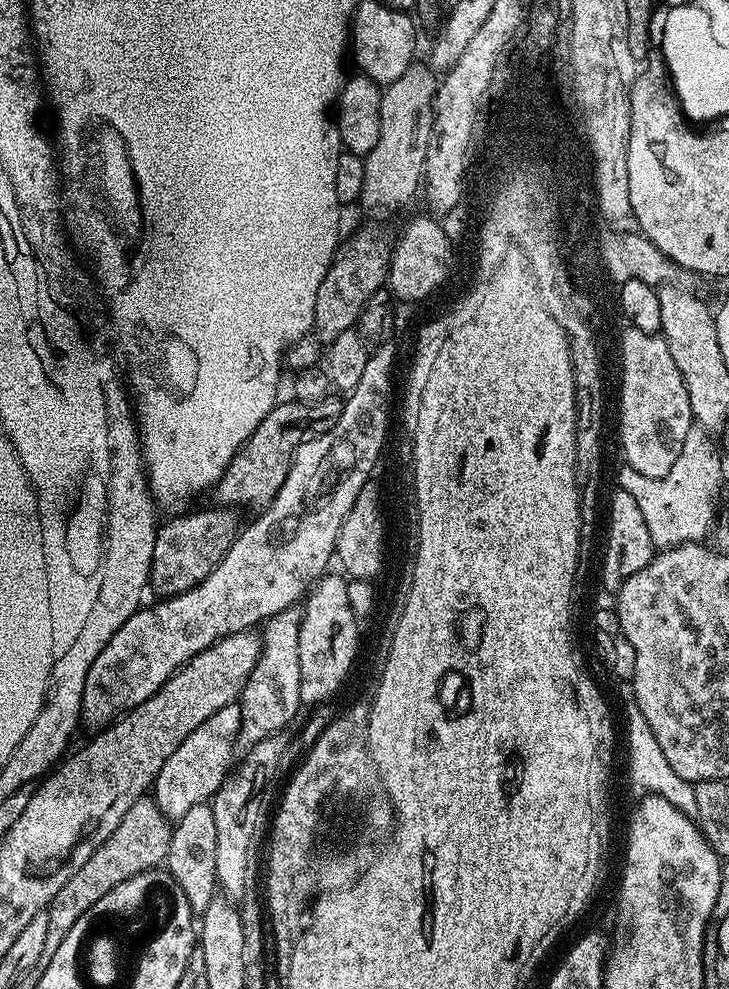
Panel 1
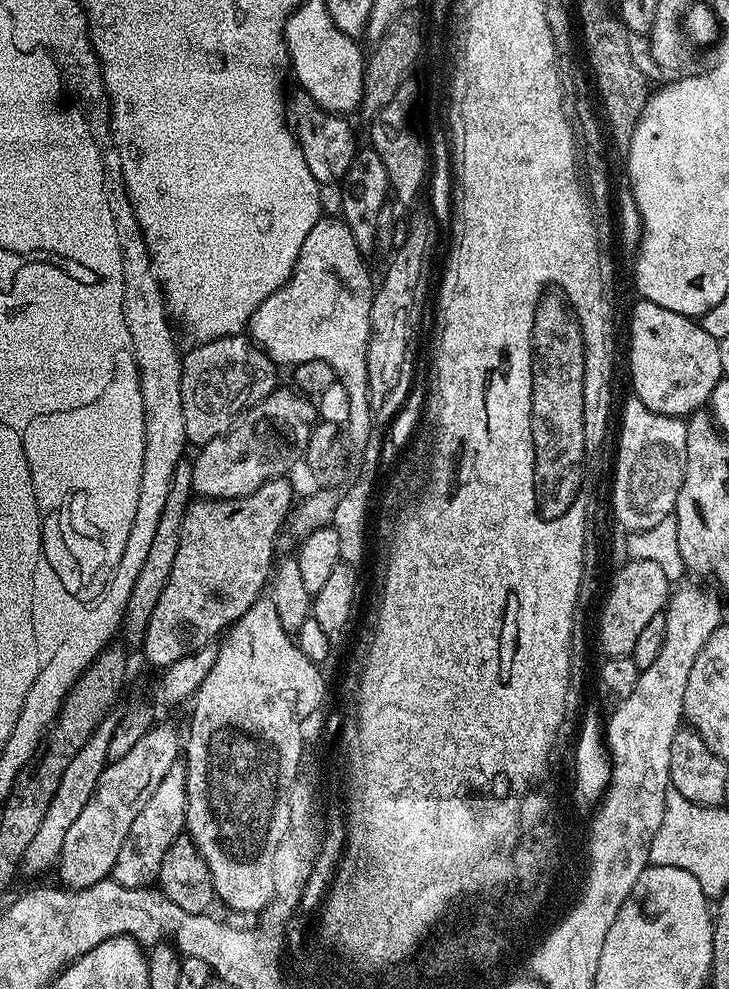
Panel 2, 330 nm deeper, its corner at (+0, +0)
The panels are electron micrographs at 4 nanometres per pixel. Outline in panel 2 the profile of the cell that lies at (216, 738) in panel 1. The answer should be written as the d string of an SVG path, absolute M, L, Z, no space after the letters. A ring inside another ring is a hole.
M183 763L170 766L166 778L158 790L154 790L150 802L142 806L142 814L134 818L134 826L130 826L130 834L126 834L126 842L122 842L122 851L118 853L118 862L114 862L111 879L126 888L148 888L159 877L160 867L166 858L166 850L176 843L185 831L186 822L186 770Z

